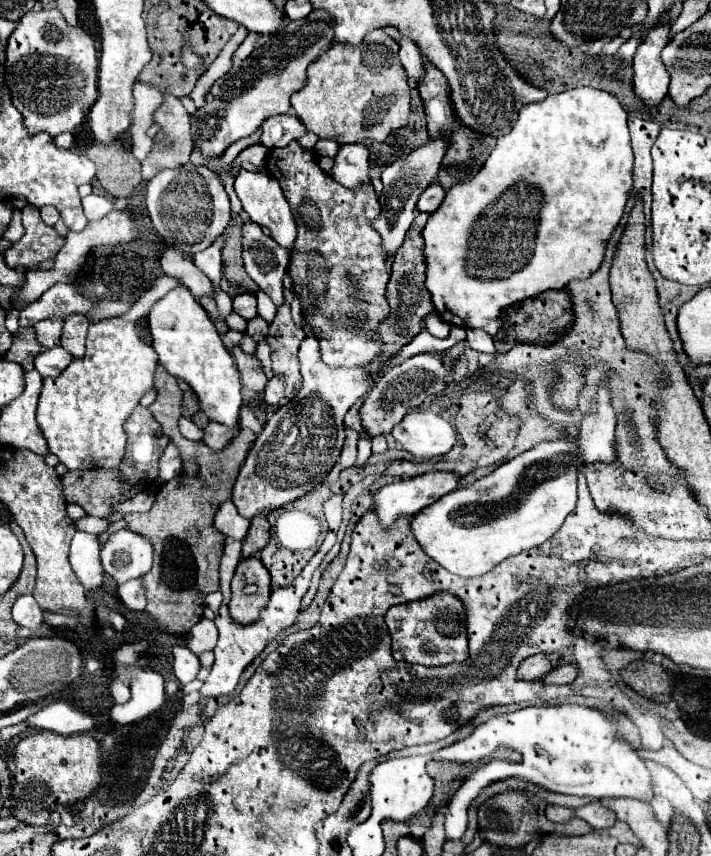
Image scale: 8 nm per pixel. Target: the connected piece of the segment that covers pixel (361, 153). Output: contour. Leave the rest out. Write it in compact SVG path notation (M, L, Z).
M345 144L333 158L331 178L347 188L357 188L369 182L369 150L363 144Z

